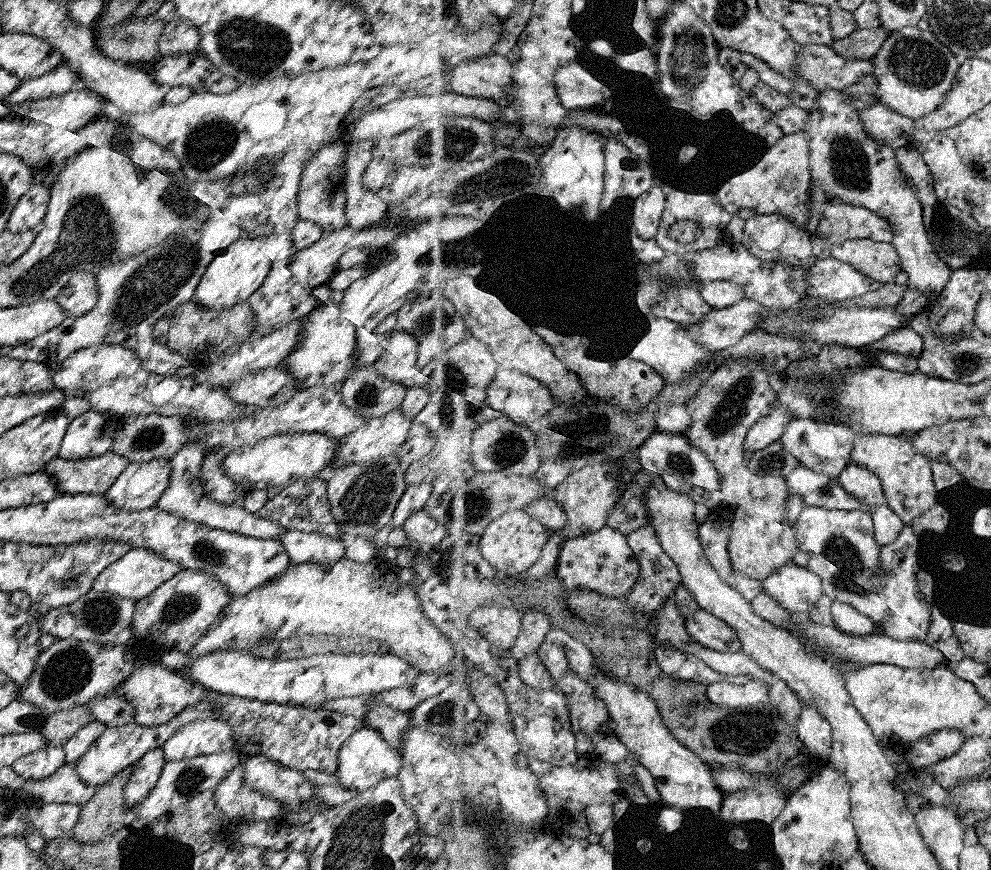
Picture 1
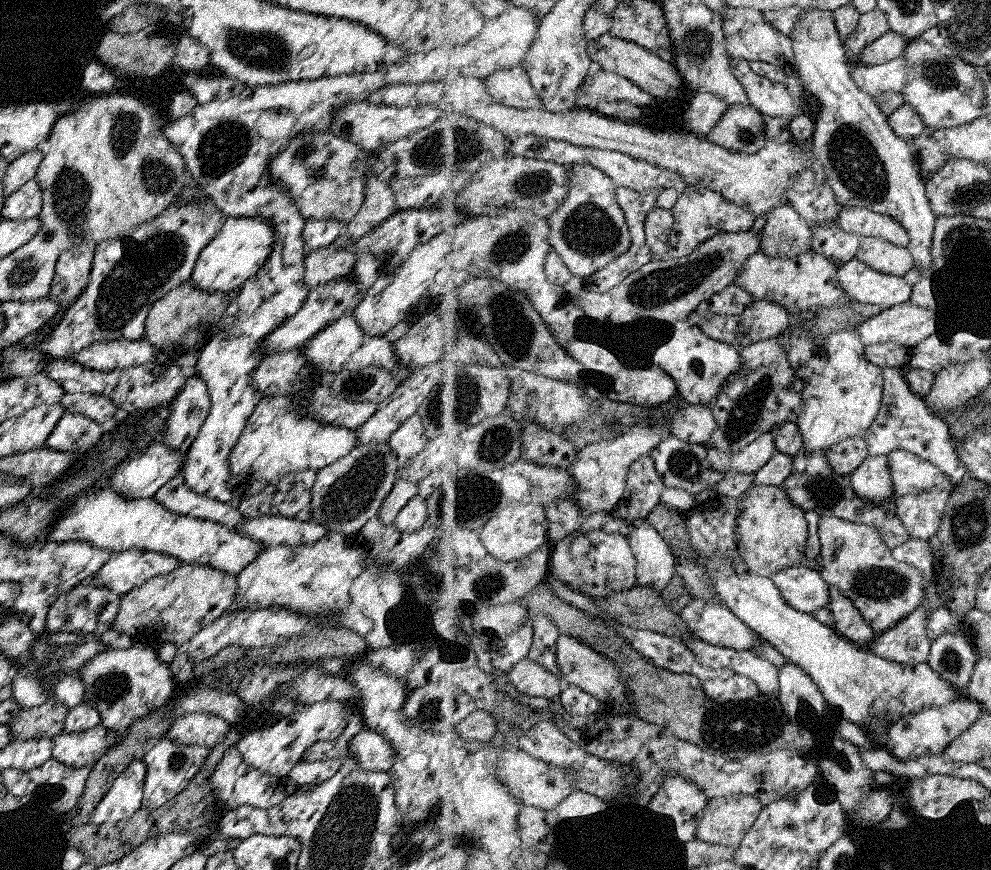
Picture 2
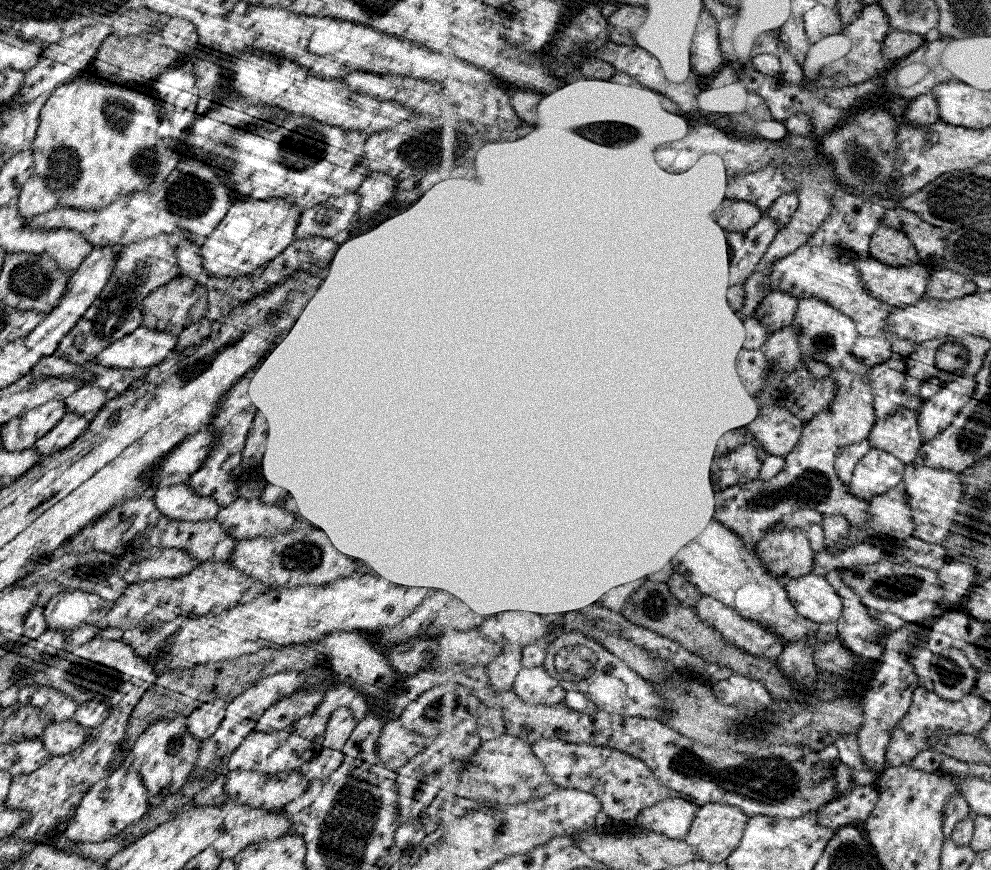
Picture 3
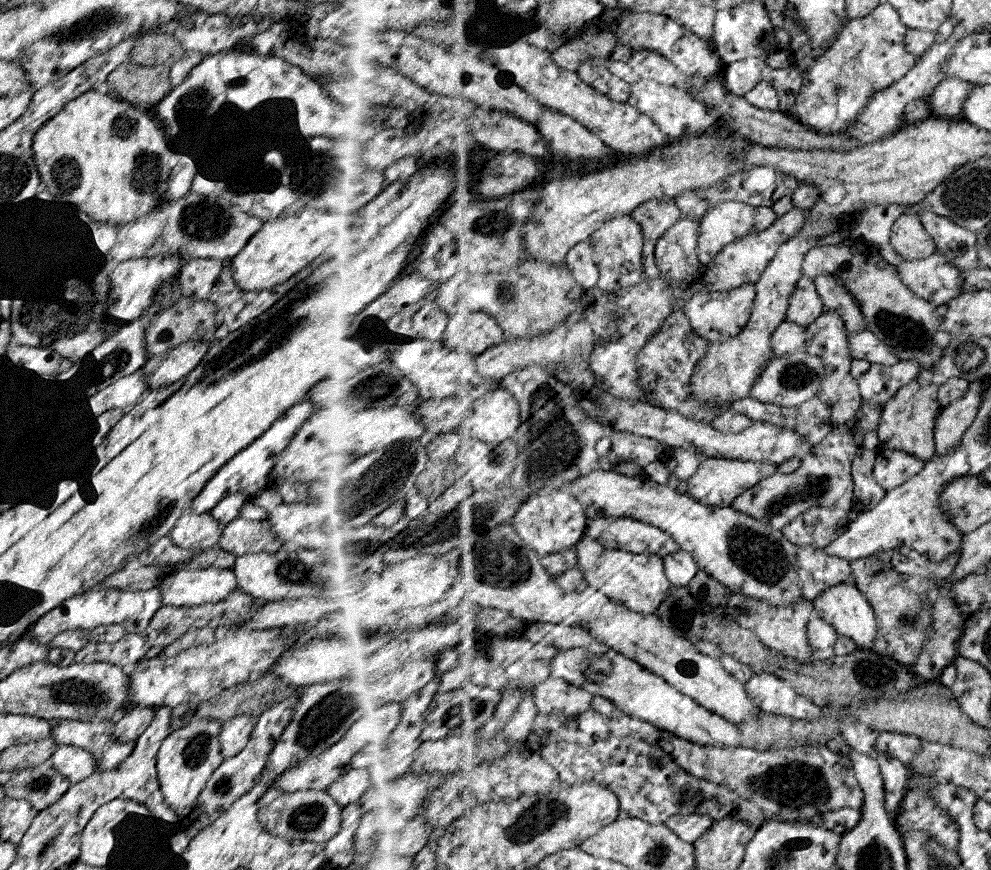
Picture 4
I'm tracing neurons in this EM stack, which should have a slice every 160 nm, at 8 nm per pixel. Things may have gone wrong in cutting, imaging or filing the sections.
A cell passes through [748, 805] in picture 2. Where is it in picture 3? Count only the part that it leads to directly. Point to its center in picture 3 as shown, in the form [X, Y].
[719, 829]

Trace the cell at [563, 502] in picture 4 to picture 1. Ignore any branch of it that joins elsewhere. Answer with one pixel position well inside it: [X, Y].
[512, 545]

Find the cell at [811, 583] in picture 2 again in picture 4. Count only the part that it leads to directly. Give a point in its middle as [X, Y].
[851, 613]

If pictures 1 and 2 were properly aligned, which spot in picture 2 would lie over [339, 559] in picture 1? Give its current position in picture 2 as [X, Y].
[329, 553]

